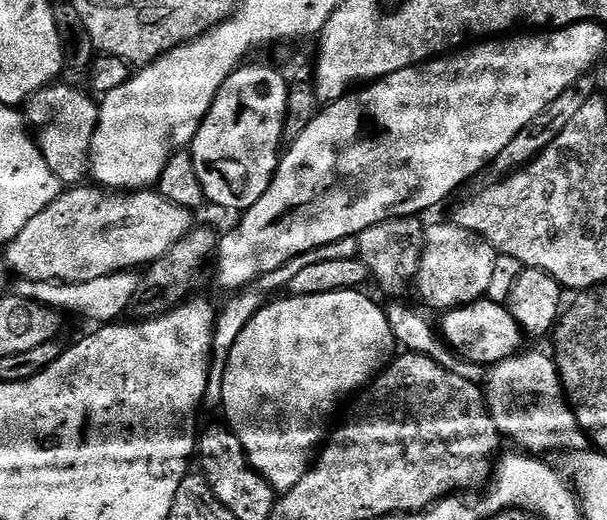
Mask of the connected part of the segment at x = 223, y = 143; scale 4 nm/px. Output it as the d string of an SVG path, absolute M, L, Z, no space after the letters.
M259 63L247 66L240 65L227 78L225 85L221 85L189 148L193 169L197 169L197 181L201 181L204 200L208 204L216 203L217 206L236 213L248 211L250 207L257 205L265 189L269 189L275 170L279 168L281 148L285 143L283 130L287 120L286 74L280 68L278 71L275 67L262 67Z

